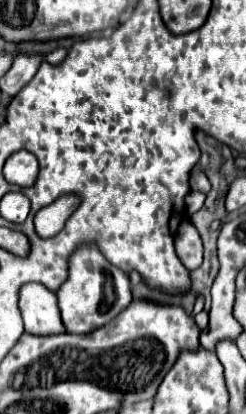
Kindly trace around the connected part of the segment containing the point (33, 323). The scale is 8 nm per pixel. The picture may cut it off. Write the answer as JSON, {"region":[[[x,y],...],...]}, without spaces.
{"region":[[[28,283],[20,289],[20,311],[24,319],[24,331],[30,335],[66,333],[56,295],[38,283]]]}

